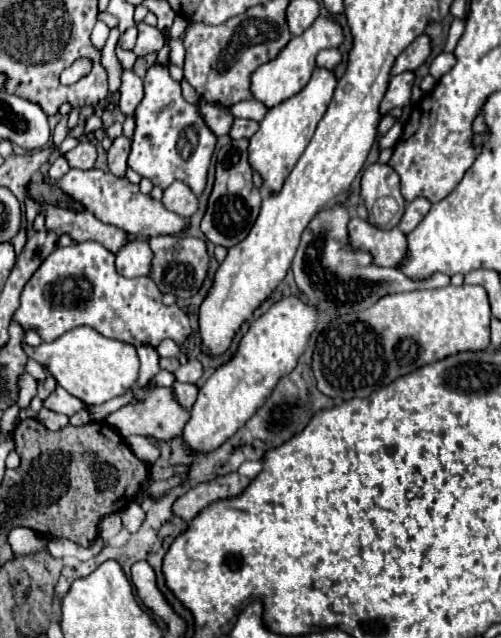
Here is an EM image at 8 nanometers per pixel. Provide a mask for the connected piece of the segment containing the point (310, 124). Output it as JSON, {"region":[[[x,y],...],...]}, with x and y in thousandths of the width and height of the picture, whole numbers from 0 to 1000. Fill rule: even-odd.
{"region":[[[631,105],[615,133],[587,152],[559,161],[555,168],[543,168],[531,177],[531,183],[519,190],[519,202],[499,215],[495,252],[499,262],[519,271],[523,290],[535,303],[551,303],[551,296],[567,290],[567,277],[575,277],[575,265],[591,259],[599,240],[607,240],[607,234],[615,230],[615,221],[623,218],[623,208],[631,205],[639,183],[647,183],[647,171],[655,171],[659,165],[667,136],[671,136],[667,111]]]}

